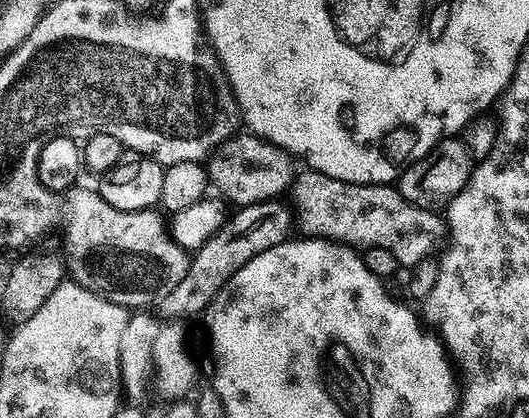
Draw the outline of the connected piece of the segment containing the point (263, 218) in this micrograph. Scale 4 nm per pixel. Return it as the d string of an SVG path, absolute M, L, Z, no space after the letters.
M284 201L256 202L250 206L240 207L237 215L230 217L207 244L198 248L189 259L189 271L175 284L170 294L160 299L161 310L169 318L185 318L188 314L208 311L212 307L217 294L224 286L229 285L231 276L247 264L259 252L267 252L267 248L275 248L275 244L286 241L290 237L291 210Z

